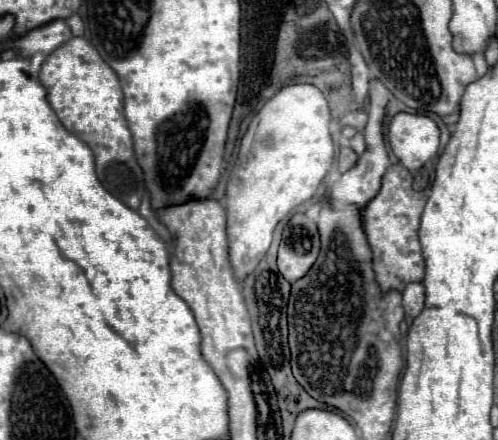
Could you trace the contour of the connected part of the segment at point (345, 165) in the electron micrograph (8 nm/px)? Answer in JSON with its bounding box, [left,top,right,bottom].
[339,147,357,173]

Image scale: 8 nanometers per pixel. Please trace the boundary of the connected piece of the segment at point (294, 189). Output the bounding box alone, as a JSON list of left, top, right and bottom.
[227,83,335,279]

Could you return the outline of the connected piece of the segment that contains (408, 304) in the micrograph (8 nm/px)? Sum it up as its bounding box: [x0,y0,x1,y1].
[403,283,425,317]

